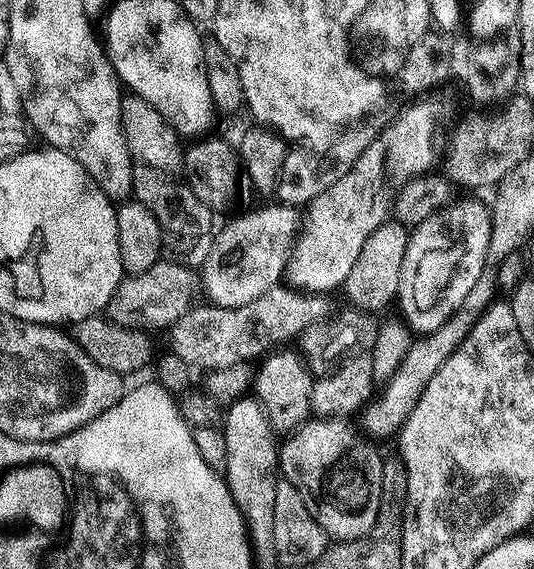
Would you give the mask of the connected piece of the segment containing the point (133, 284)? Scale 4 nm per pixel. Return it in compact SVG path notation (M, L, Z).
M161 259L158 263L154 263L154 267L150 267L150 271L125 276L114 291L106 313L111 320L128 329L167 330L175 325L178 319L182 319L182 315L186 315L194 308L194 302L197 300L196 292L199 294L201 289L202 281L197 270L195 273L194 270L187 269L176 261Z

